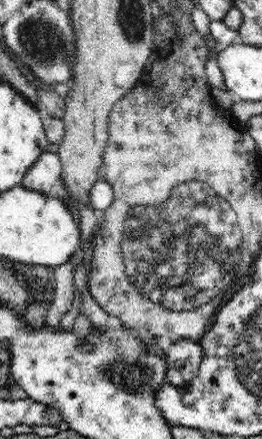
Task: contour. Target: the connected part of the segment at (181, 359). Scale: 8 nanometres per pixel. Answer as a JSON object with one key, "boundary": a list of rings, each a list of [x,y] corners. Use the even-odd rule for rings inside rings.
{"boundary":[[[180,339],[171,345],[165,359],[170,384],[184,386],[197,377],[197,370],[203,361],[202,346],[198,341]]]}

